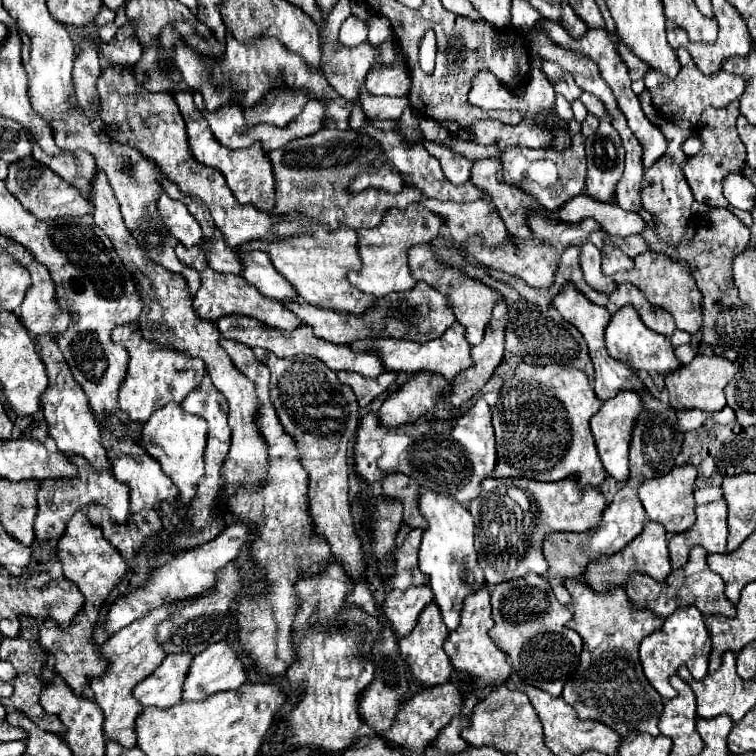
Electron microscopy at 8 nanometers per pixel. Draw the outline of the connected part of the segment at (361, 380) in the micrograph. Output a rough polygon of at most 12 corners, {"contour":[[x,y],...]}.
{"contour":[[353,371],[337,377],[353,389],[359,407],[367,407],[395,383],[395,371],[367,379]]}

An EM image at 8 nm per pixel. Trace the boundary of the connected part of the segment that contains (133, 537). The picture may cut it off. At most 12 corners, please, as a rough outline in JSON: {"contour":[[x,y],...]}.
{"contour":[[87,507],[89,521],[131,563],[147,537],[161,531],[159,511],[115,523],[105,507]]}

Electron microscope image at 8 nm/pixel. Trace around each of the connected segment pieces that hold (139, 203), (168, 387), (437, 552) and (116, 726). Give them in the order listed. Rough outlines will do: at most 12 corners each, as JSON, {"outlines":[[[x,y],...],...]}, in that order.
{"outlines":[[[79,107],[53,121],[63,151],[89,151],[121,203],[125,227],[191,295],[199,275],[161,227],[155,163],[103,133]],[[139,321],[115,327],[127,347],[119,407],[145,423],[203,381],[199,359],[145,341]],[[419,487],[419,571],[447,629],[485,585],[471,513]],[[161,607],[99,647],[107,671],[89,683],[101,707],[103,733],[135,747],[141,703],[131,689],[165,653]]]}

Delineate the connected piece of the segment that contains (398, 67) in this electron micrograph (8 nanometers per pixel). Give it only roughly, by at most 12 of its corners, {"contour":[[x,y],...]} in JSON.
{"contour":[[403,63],[367,75],[371,95],[405,97],[411,79]]}

